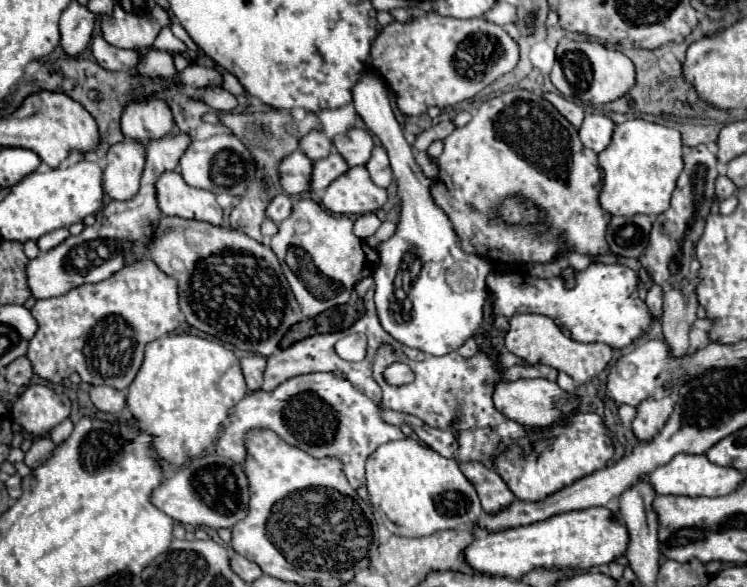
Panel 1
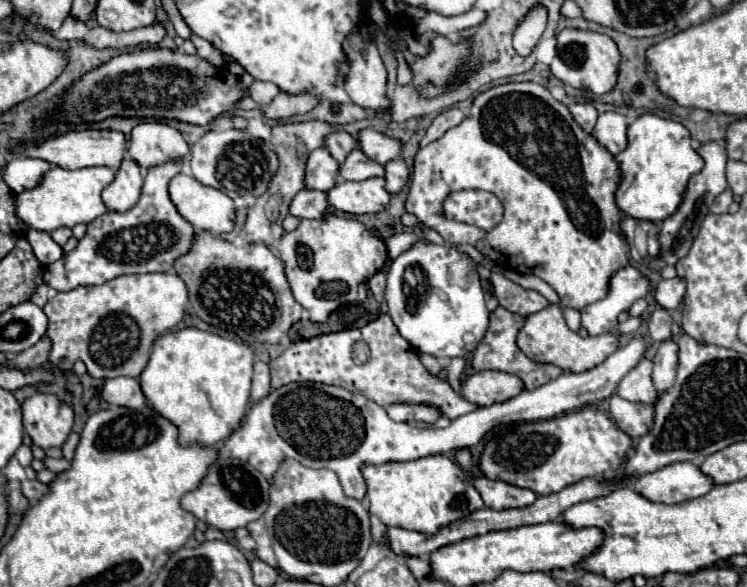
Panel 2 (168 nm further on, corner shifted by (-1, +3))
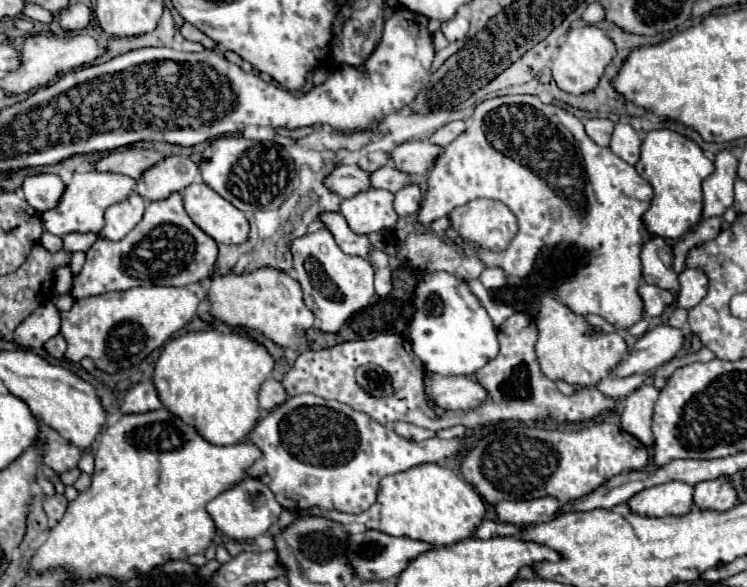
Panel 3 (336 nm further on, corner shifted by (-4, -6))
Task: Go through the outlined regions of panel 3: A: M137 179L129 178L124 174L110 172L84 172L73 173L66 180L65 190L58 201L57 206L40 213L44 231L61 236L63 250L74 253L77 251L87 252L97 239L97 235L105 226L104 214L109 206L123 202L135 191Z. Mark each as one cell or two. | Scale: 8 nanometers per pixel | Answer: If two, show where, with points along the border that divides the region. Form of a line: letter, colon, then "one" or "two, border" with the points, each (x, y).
A: two, border (96, 235), (92, 231), (88, 231), (83, 233), (65, 233), (61, 236)

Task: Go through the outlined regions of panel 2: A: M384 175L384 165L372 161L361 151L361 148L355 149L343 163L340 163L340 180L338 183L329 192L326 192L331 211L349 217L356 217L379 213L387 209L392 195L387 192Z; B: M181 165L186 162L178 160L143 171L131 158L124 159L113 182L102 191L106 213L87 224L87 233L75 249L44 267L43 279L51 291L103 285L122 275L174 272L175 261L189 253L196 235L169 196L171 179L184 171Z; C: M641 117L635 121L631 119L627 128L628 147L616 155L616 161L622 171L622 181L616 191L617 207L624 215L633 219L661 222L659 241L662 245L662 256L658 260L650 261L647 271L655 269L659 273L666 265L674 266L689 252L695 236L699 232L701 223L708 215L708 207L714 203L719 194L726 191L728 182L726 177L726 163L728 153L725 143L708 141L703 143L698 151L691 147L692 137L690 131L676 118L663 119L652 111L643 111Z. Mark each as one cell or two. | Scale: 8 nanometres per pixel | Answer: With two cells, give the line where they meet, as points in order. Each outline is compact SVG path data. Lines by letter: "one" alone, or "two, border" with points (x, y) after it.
A: two, border (383, 177), (372, 176), (365, 180), (340, 180)
B: two, border (144, 171), (140, 195), (135, 204), (124, 212), (107, 211)
C: two, border (698, 151), (703, 161), (702, 167), (687, 181), (680, 205), (661, 222)

